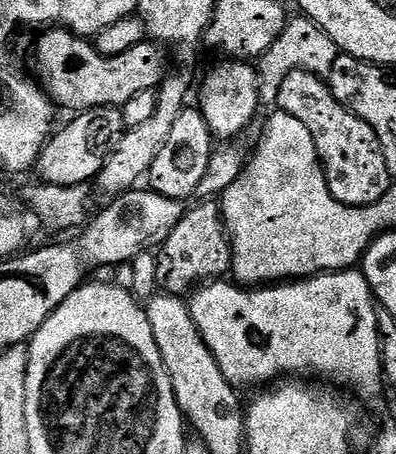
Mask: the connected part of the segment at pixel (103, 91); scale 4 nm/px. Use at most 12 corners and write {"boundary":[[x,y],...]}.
{"boundary":[[49,28],[37,42],[43,89],[80,112],[123,107],[167,77],[146,40],[103,56]]}

